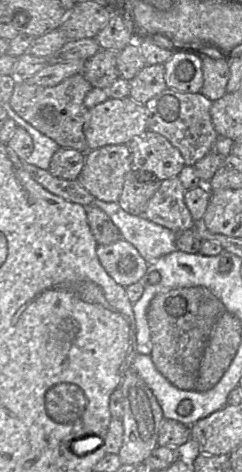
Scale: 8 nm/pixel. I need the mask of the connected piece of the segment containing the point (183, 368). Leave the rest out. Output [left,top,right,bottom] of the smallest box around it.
[147,286,225,391]

